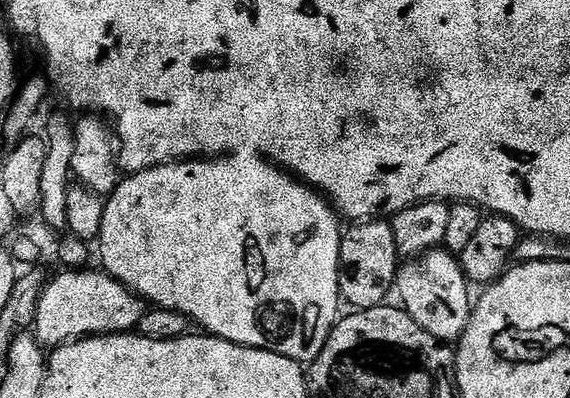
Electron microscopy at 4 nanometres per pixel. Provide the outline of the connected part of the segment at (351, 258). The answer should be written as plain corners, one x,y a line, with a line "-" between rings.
386,220
360,222
349,227
340,244
340,264
338,265
338,293
341,301
354,310
367,310
383,305
391,297
398,281
400,255
396,248
396,238

